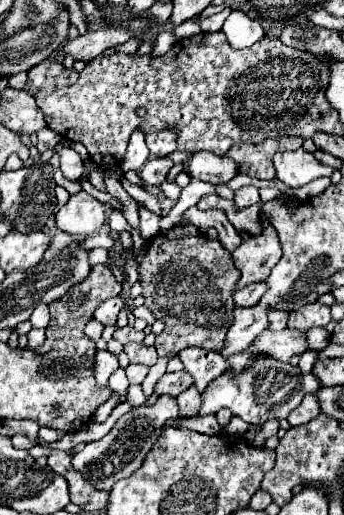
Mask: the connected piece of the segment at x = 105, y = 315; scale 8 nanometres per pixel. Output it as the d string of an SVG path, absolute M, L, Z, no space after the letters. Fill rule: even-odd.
M118 295L118 297L112 297L112 299L104 301L94 311L94 319L98 319L102 325L116 325L116 317L118 317L120 309L124 309L124 299Z

